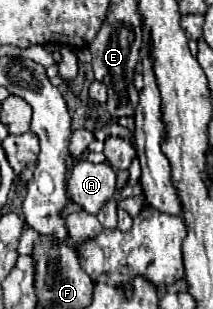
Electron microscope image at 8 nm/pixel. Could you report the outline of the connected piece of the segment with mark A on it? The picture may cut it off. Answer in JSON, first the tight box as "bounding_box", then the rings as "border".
{"bounding_box":[67,160,115,214],"border":[[[81,160],[75,164],[67,180],[67,192],[71,200],[85,212],[97,214],[101,206],[115,194],[115,172],[107,162],[91,164]]]}

